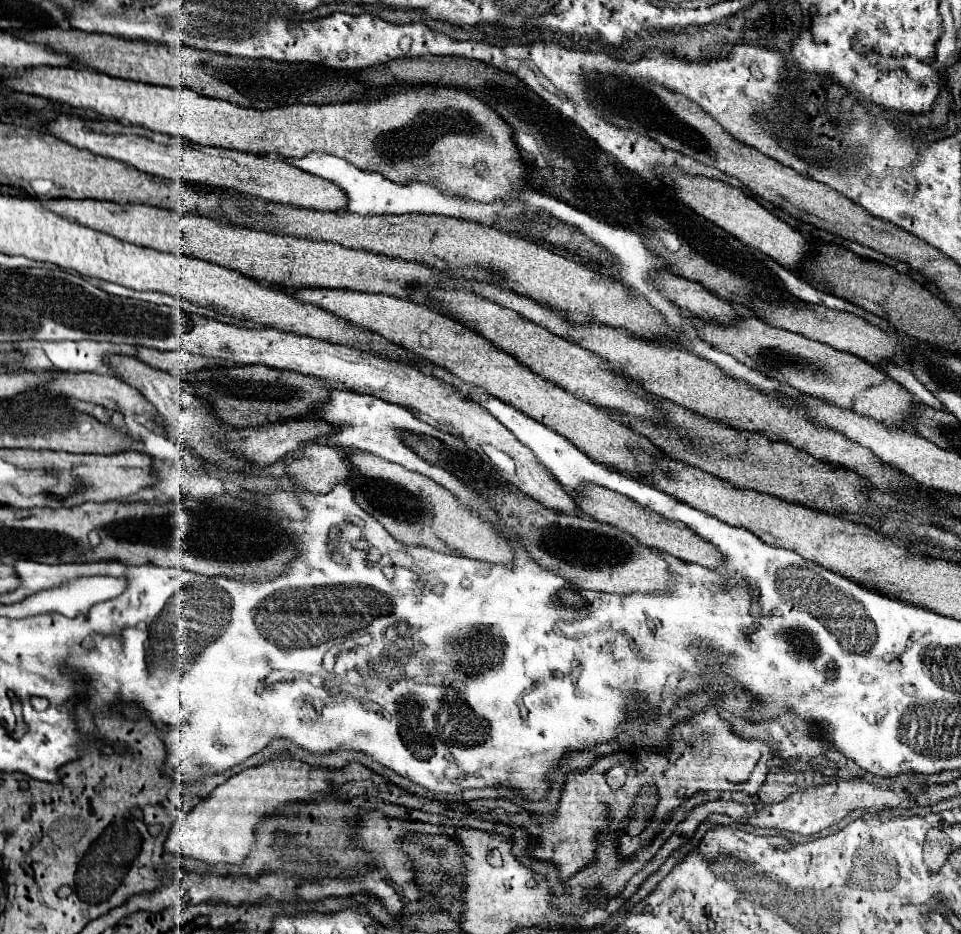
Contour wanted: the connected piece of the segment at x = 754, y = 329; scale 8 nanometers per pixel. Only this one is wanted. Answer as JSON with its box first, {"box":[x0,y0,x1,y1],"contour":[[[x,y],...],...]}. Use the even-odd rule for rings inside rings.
{"box":[691,317,913,427],"contour":[[[691,317],[691,323],[703,341],[711,343],[723,353],[729,353],[743,365],[753,367],[785,385],[791,385],[805,395],[821,397],[835,403],[837,407],[853,409],[855,413],[873,417],[885,425],[901,427],[905,413],[909,413],[913,405],[913,395],[909,395],[901,385],[891,381],[875,365],[851,353],[837,351],[825,343],[817,343],[803,335],[771,327],[757,317],[735,317],[729,325]]]}

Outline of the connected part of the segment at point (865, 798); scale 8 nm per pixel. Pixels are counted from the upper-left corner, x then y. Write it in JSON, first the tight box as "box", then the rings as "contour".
{"box":[673,777,911,835],"contour":[[[833,777],[831,783],[827,785],[819,785],[819,787],[809,787],[809,789],[801,789],[791,793],[787,799],[783,799],[781,803],[771,803],[771,805],[761,805],[759,809],[755,809],[753,803],[743,805],[737,801],[725,801],[725,799],[715,799],[715,801],[707,801],[703,805],[693,807],[685,821],[681,821],[675,829],[673,835],[683,835],[685,833],[685,825],[695,825],[699,819],[705,819],[703,813],[727,813],[731,815],[737,823],[749,823],[749,825],[757,825],[757,827],[775,827],[775,829],[787,829],[787,831],[795,831],[801,835],[811,835],[811,833],[819,833],[825,827],[837,823],[839,819],[843,819],[849,811],[853,809],[875,809],[881,811],[883,807],[899,807],[901,801],[911,799],[909,791],[897,791],[895,789],[885,789],[885,787],[877,787],[873,783],[867,783],[861,777],[853,777],[853,779],[841,779],[841,777]]]}

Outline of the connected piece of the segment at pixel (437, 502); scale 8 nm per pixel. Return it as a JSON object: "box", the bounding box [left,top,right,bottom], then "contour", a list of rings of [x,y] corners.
{"box":[343,447,513,563],"contour":[[[349,447],[343,451],[353,465],[347,483],[353,489],[357,505],[371,513],[397,541],[407,545],[425,545],[441,553],[463,555],[487,563],[513,561],[513,549],[509,547],[509,543],[499,537],[487,521],[465,509],[453,497],[453,493],[449,493],[429,477],[407,471],[397,463],[383,461],[375,453],[365,453],[361,449]]]}

